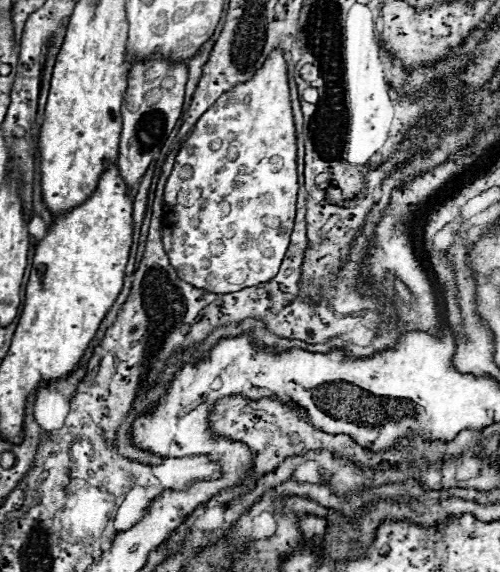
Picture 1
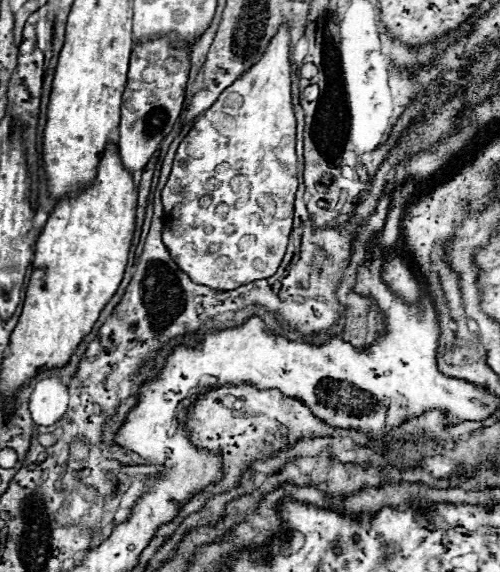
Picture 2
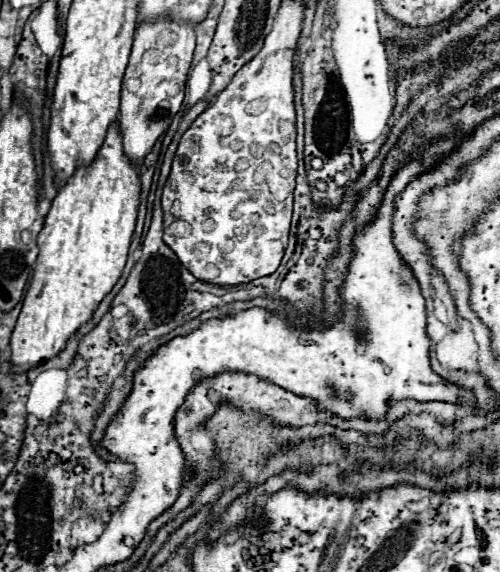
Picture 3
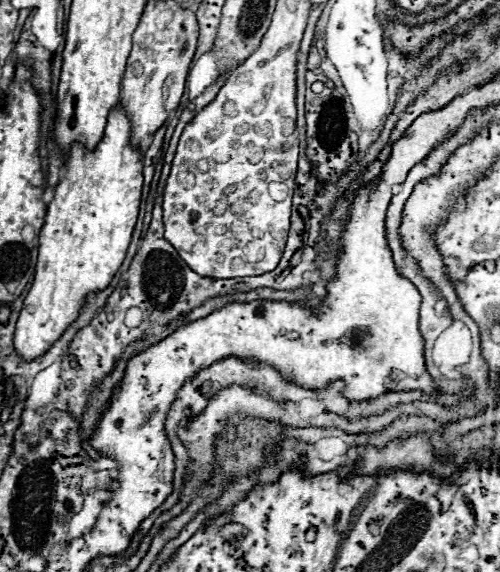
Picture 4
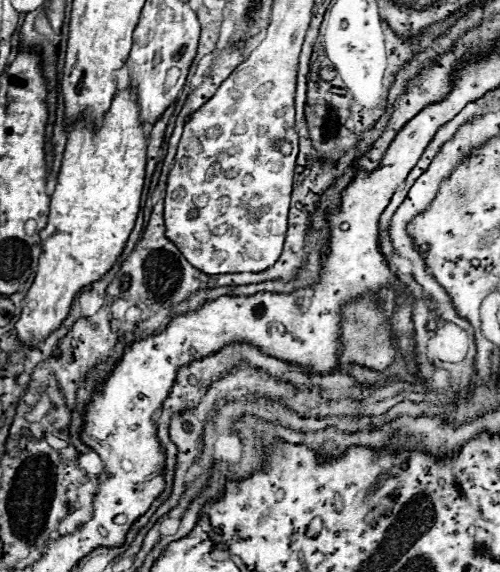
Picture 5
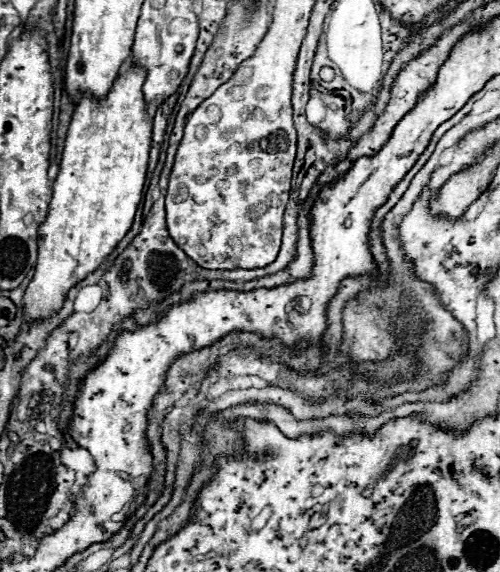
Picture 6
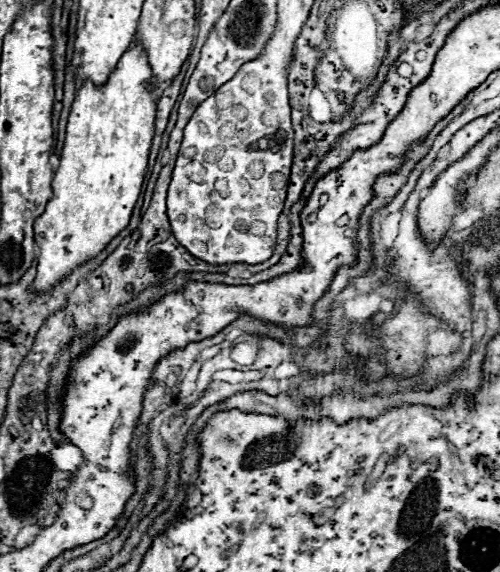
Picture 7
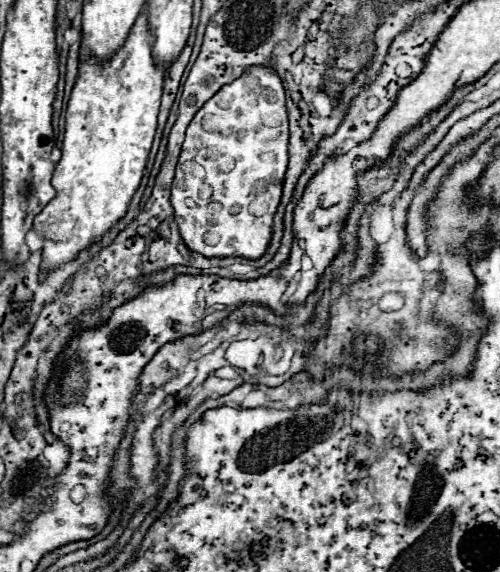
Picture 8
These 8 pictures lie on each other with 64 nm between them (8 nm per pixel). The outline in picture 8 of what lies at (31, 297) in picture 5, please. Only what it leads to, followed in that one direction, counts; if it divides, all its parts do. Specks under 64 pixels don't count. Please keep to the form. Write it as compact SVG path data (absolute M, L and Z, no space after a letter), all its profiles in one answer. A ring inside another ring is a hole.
M144 14L138 16L124 46L114 54L110 62L106 62L104 66L96 60L80 64L78 78L66 110L62 158L56 164L52 176L56 198L50 200L48 206L34 218L34 230L40 232L42 238L46 238L42 246L42 272L50 272L50 268L60 268L62 264L68 264L70 260L74 260L74 256L78 256L78 252L98 242L126 216L132 196L144 176L146 160L154 140L162 84L164 72L152 60L152 34L148 32Z

